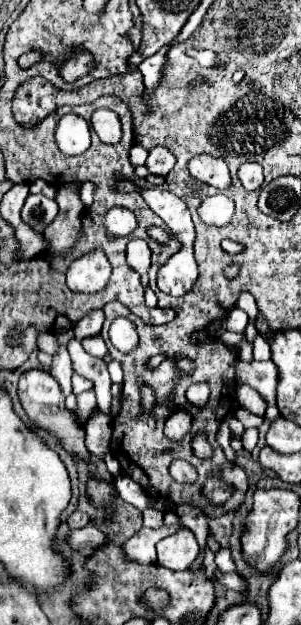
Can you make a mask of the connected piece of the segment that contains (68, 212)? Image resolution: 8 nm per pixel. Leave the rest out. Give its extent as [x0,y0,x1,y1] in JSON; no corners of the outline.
[45,182,83,254]

